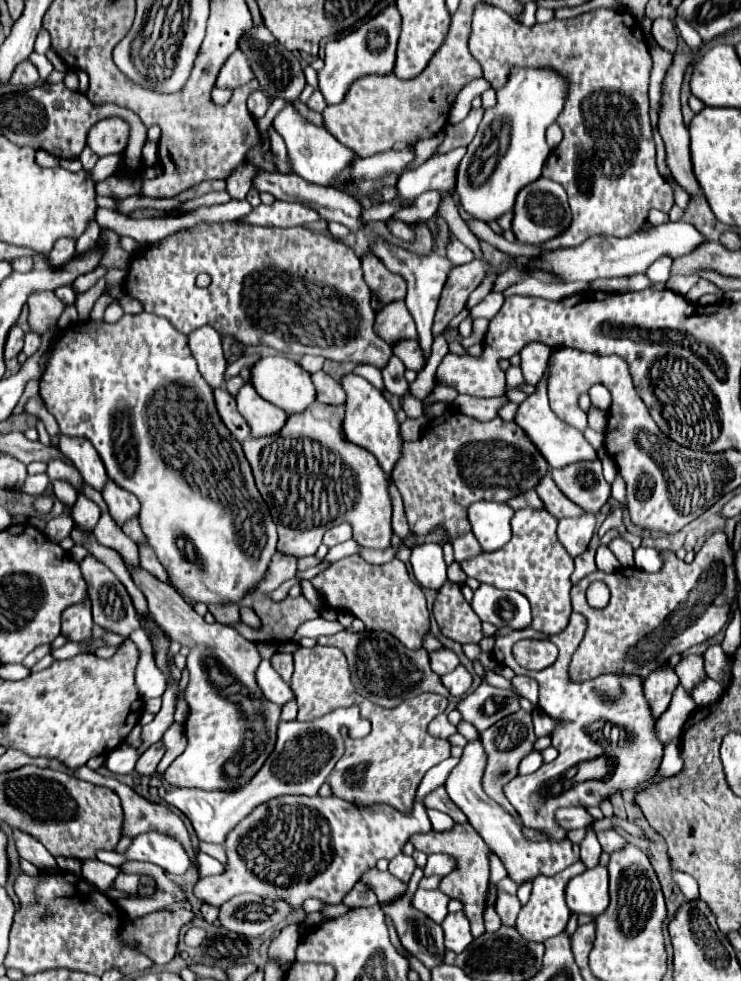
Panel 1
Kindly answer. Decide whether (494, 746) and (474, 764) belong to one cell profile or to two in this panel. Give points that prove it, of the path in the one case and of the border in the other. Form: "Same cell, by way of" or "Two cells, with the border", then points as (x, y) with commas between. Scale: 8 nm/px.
Two cells, with the border (479, 738), (481, 739), (484, 751), (487, 753), (487, 765), (482, 777), (483, 790), (490, 799), (498, 802), (498, 805), (501, 805), (505, 810)

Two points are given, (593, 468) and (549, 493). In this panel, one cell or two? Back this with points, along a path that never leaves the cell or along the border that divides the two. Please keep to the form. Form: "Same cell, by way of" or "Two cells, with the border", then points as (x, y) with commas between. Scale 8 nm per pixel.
Two cells, with the border (551, 474), (558, 489), (571, 502), (574, 502), (587, 512)

